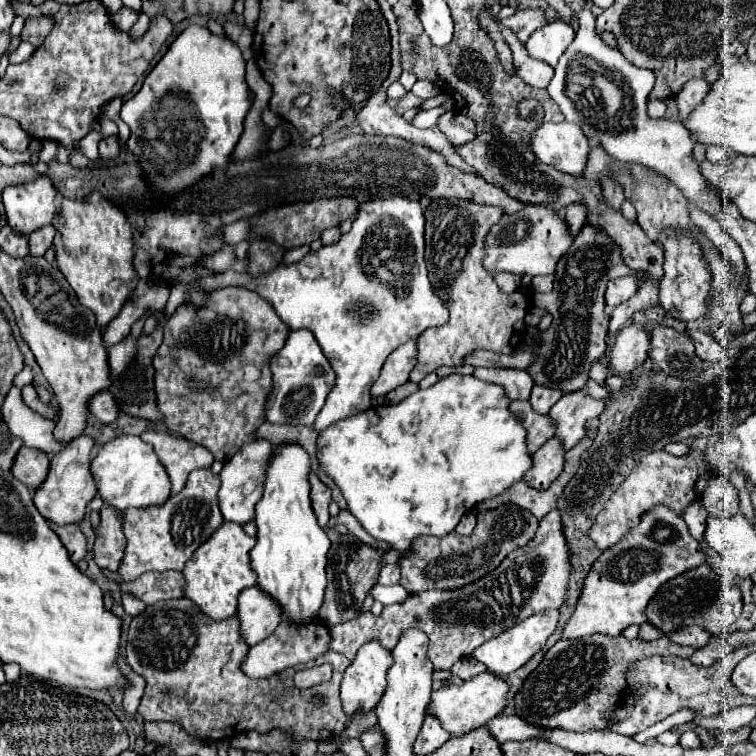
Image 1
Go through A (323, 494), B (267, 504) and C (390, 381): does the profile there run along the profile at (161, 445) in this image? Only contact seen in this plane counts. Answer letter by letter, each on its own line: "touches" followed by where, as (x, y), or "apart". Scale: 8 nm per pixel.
A: apart
B: apart
C: apart

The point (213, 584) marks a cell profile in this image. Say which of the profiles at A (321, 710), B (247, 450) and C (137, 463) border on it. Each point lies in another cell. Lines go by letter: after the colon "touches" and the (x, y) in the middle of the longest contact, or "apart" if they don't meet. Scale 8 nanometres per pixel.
A: touches (203, 613)
B: touches (234, 522)
C: apart

